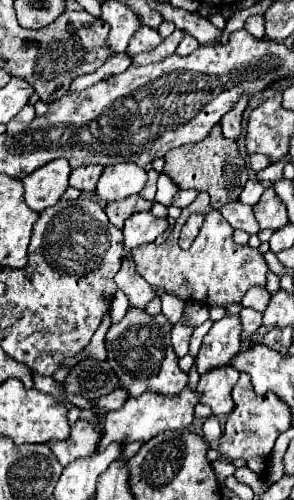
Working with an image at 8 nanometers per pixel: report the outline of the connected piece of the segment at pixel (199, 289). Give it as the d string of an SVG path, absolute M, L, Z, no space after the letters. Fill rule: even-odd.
M204 191L192 201L192 205L182 209L182 215L176 219L172 235L162 245L150 243L144 247L136 247L128 253L128 259L136 265L136 271L152 287L160 287L168 295L174 295L186 303L196 301L210 307L212 305L228 307L232 303L240 303L248 289L266 287L266 275L268 275L268 265L264 261L264 255L250 245L236 245L232 241L232 233L234 229L228 225L222 213L210 205L210 195ZM192 213L202 213L204 225L198 237L194 239L192 247L184 251L178 247L178 237L182 225Z

